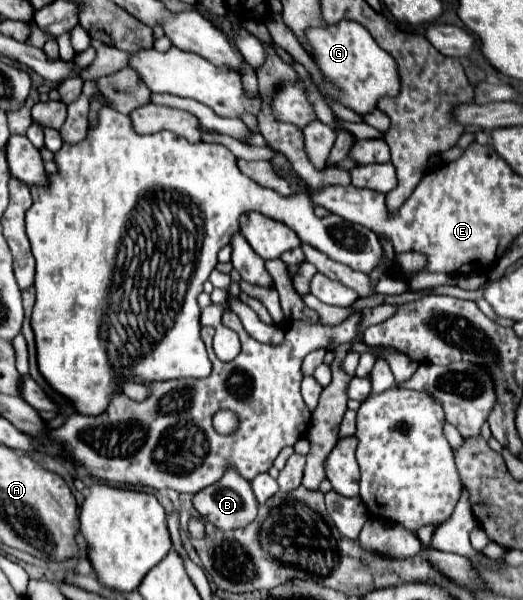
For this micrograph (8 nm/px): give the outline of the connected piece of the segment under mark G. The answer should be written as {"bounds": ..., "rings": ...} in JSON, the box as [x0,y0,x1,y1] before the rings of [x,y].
{"bounds":[306,21,400,115],"rings":[[[340,21],[338,25],[326,25],[324,29],[308,29],[306,35],[316,53],[316,65],[328,81],[324,85],[316,85],[320,91],[328,91],[360,115],[376,109],[380,97],[398,95],[400,79],[394,59],[376,45],[372,35],[362,25],[354,21]]]}

